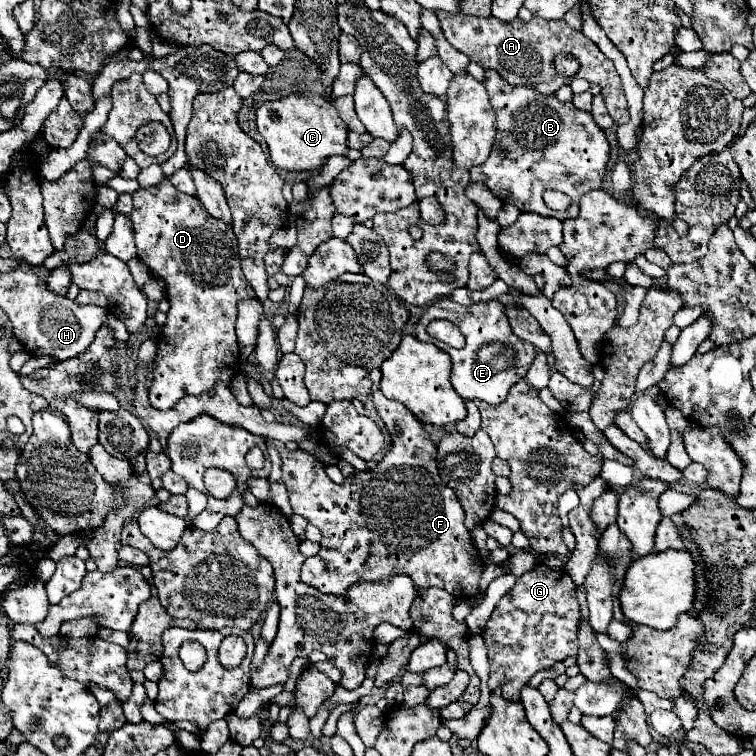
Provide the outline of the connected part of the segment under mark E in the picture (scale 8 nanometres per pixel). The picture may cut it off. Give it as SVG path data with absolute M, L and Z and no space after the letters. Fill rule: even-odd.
M449 297L445 299L439 299L437 303L429 305L427 311L423 313L423 317L419 319L417 323L417 333L415 337L419 341L425 341L425 343L433 343L437 345L439 349L447 351L451 355L451 361L453 361L453 371L451 371L451 383L453 383L453 389L465 399L465 401L475 401L475 399L481 399L481 401L487 401L489 405L499 405L505 401L509 389L521 381L525 377L525 373L529 371L531 363L533 363L533 357L537 355L537 349L527 343L527 341L521 341L513 331L511 331L511 325L509 325L509 319L505 315L505 305L497 299L491 299L491 301L481 301L481 303L475 303L471 307L463 307L455 301L451 301ZM433 319L447 319L451 321L453 325L459 327L459 331L465 335L467 343L463 349L453 349L445 343L439 343L435 341L429 333L427 333L427 325L429 321Z

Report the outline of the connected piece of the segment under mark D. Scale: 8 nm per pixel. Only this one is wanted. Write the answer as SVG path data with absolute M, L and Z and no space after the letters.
M169 181L151 189L137 189L133 193L133 229L137 243L137 257L149 267L149 271L165 283L165 293L171 303L169 321L161 333L161 345L157 345L157 369L149 387L149 401L155 409L171 409L185 395L201 395L213 391L217 381L231 383L241 365L241 355L235 339L237 303L241 299L255 297L249 287L239 261L237 237L229 223L211 217L197 197L177 191Z

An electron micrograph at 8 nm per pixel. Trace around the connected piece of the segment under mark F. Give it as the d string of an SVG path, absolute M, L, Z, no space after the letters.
M377 389L373 391L373 403L391 433L393 447L387 457L383 457L375 467L371 467L369 471L355 471L345 479L343 485L335 485L327 477L325 465L307 451L297 449L291 453L281 441L269 437L265 439L279 451L283 459L283 483L287 485L293 511L303 515L323 533L321 551L303 563L301 579L323 593L345 595L347 589L359 581L377 583L395 575L407 575L413 579L415 589L441 587L459 601L473 601L479 595L483 561L469 537L469 529L463 525L463 509L457 497L439 477L435 443L429 439L423 423L415 419L415 415L409 413L409 409L399 401L389 401Z

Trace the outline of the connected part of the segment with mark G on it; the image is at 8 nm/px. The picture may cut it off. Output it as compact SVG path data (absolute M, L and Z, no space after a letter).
M539 563L535 569L527 571L525 575L517 577L515 587L497 603L485 631L483 641L489 651L489 689L497 689L501 685L505 699L519 701L521 687L527 685L527 681L543 671L553 667L555 663L563 661L569 655L577 655L577 625L579 625L579 603L575 597L575 583L569 577L565 569L551 569L545 563Z

